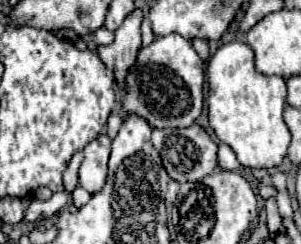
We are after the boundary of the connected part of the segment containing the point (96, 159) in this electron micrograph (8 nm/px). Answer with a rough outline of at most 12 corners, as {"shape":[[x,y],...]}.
{"shape":[[106,133],[86,145],[80,187],[96,193],[108,177],[112,139]]}

